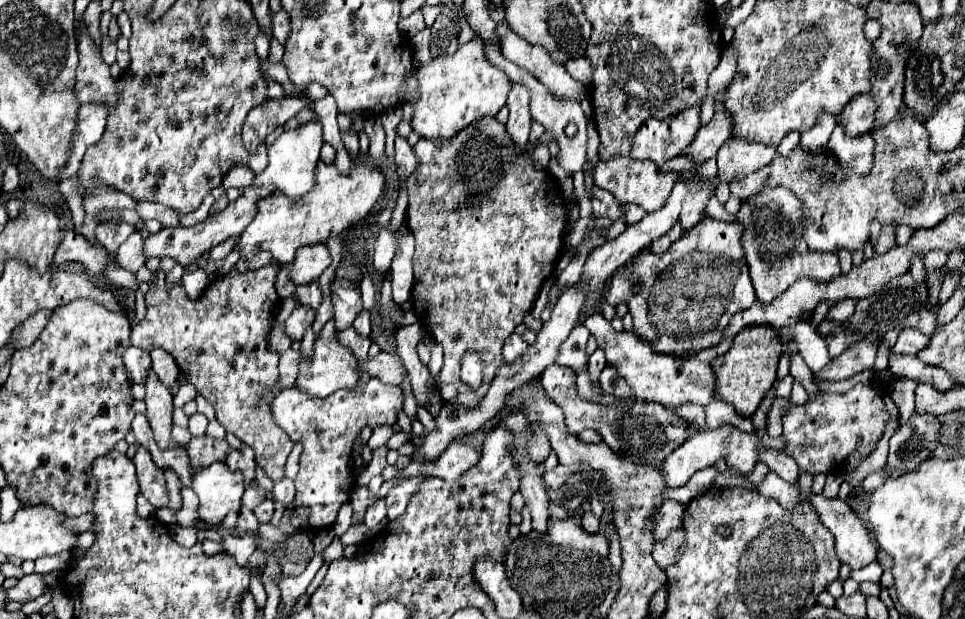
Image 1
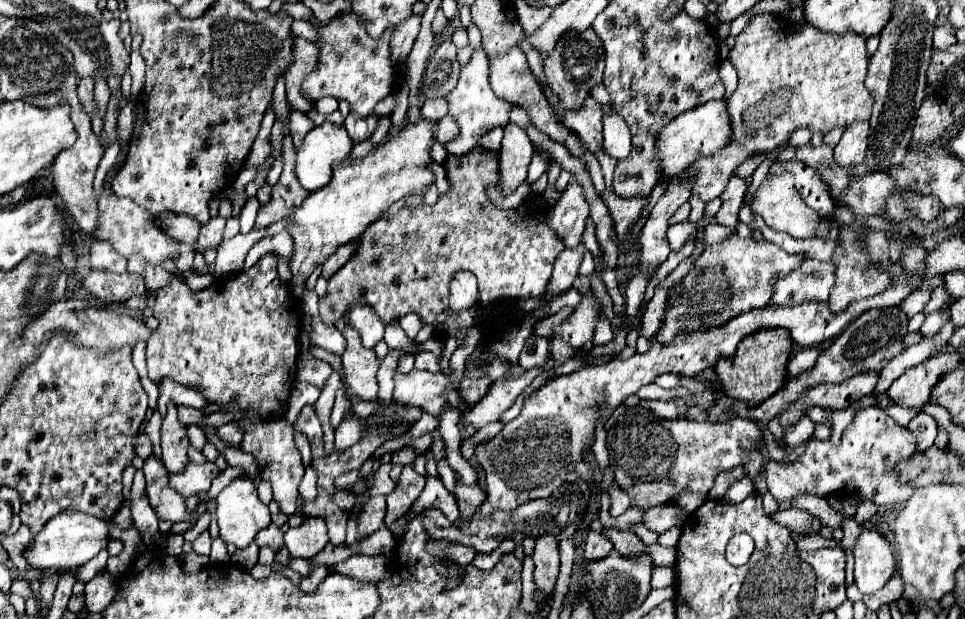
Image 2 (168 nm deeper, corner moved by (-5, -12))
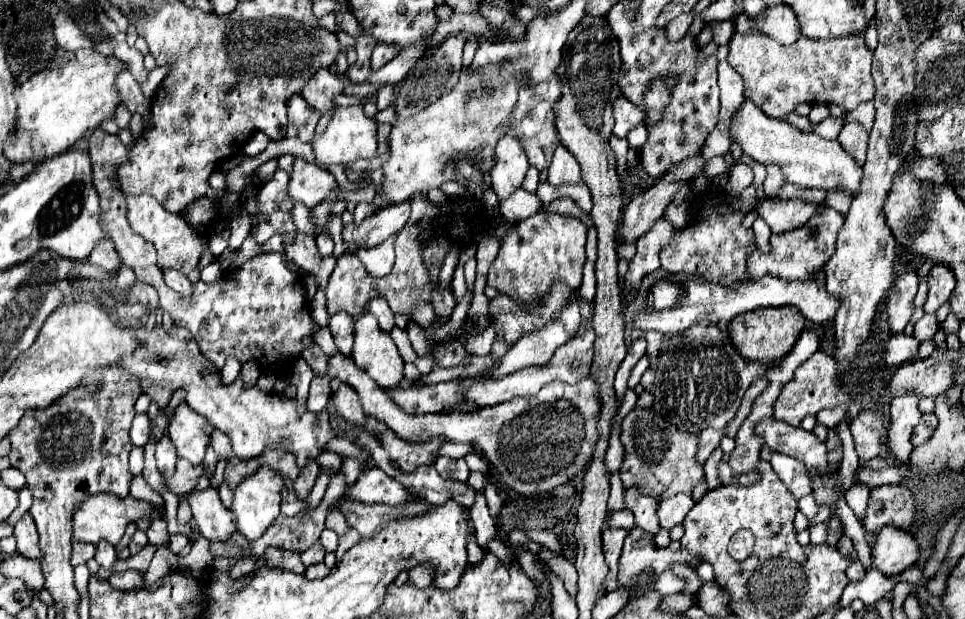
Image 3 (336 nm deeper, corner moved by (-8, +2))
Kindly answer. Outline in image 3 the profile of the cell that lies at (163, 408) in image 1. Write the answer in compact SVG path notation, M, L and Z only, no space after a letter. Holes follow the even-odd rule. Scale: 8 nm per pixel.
M184 402L176 408L176 420L168 426L168 436L176 446L178 458L186 458L190 464L200 464L204 460L212 432L214 426L204 420L204 416L192 412Z

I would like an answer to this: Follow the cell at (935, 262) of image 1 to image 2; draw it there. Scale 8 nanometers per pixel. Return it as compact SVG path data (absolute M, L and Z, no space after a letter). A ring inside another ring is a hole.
M915 290L913 294L909 294L909 298L905 298L905 302L901 302L901 308L907 316L913 316L925 308L929 298L931 298L931 290Z

